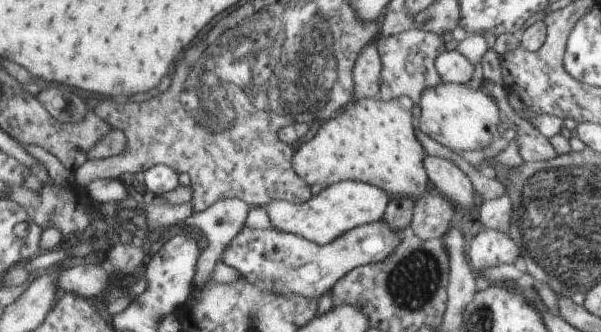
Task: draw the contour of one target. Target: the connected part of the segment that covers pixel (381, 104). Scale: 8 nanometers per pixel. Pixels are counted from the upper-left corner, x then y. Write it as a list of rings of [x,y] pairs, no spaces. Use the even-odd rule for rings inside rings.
[[[400,96],[390,101],[380,98],[352,100],[321,126],[314,123],[308,124],[308,129],[312,128],[317,129],[317,134],[298,147],[293,159],[294,169],[310,186],[322,185],[325,187],[344,180],[362,181],[378,185],[391,196],[410,197],[414,200],[426,191],[428,175],[422,165],[424,149],[414,137],[412,98]]]

